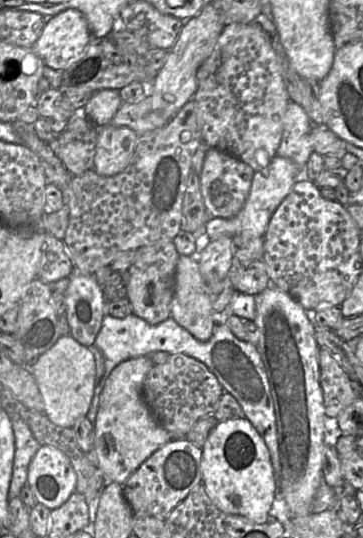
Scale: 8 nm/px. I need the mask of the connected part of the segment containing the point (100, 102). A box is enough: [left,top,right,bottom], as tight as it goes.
[84,89,122,127]

